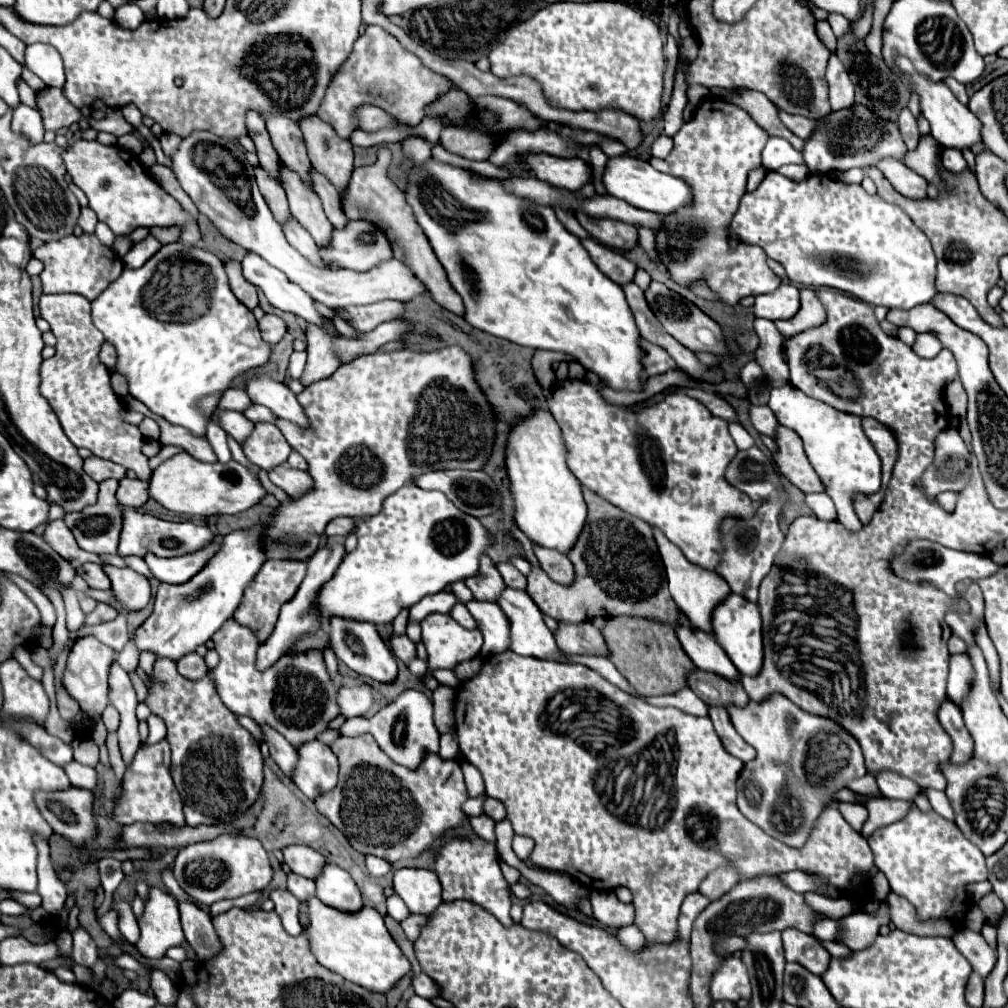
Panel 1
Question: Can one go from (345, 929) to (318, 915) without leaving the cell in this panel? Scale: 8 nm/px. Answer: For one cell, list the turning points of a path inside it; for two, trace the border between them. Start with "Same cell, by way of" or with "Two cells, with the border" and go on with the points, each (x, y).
Same cell, by way of (331, 924)

